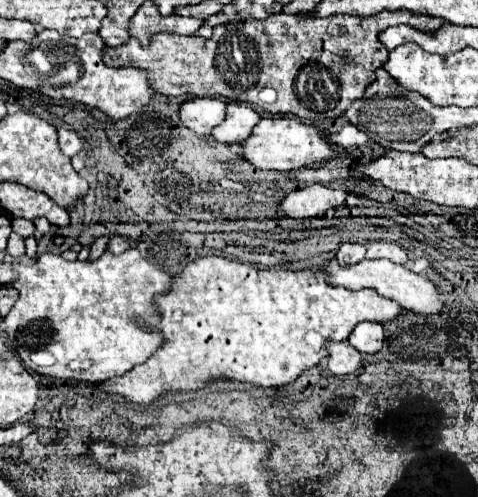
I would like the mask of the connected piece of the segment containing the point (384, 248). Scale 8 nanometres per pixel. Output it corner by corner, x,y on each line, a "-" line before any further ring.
374,241
374,243
368,243
366,259
390,259
390,261
400,263
400,265
404,265
408,261
406,251
398,243
394,243
394,241

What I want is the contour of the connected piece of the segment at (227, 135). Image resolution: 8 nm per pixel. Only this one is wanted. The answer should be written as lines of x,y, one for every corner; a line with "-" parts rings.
228,103
228,111
226,111
226,119
222,125
212,129
212,135
216,141
226,143
226,145
236,145
236,143
244,143
244,139
250,137
252,127
260,121
262,117
246,105
238,105
238,103

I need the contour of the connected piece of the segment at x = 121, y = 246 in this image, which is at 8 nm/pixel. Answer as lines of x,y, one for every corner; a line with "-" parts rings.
115,235
115,241
112,242
113,239
109,242
106,251
111,252
114,255
119,255
122,254
124,251
126,251
129,247
130,244
124,240
124,238
120,235

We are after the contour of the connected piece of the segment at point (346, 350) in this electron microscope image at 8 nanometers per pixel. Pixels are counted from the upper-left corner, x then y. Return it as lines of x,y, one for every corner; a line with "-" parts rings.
348,341
328,343
328,369
334,375
348,375
360,367
362,355

